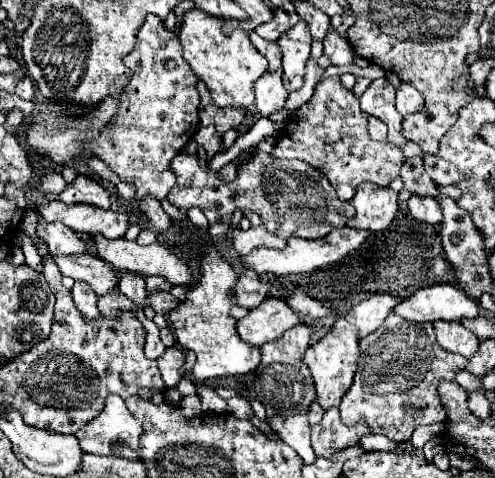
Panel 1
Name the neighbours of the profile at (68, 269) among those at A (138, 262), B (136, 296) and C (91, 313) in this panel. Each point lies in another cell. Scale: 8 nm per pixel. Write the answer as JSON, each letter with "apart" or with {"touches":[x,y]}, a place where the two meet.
{"A":{"touches":[105,261]},"B":{"touches":[118,279]},"C":{"touches":[89,286]}}

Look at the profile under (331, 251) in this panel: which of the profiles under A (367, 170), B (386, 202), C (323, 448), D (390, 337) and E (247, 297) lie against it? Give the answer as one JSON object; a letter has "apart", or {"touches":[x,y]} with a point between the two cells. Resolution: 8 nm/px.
{"A":"apart","B":{"touches":[357,229]},"C":"apart","D":"apart","E":{"touches":[251,269]}}

